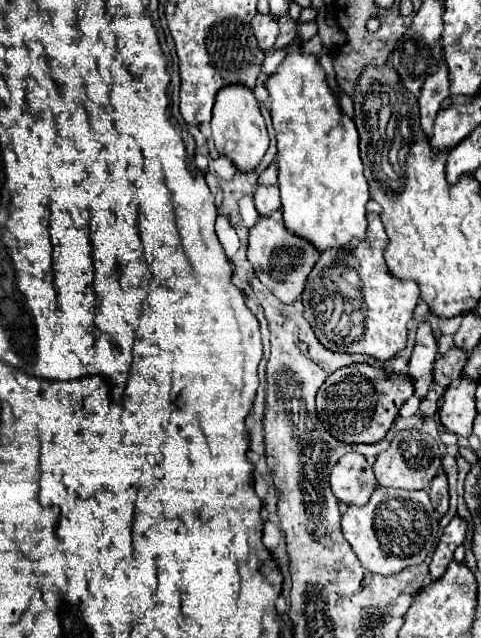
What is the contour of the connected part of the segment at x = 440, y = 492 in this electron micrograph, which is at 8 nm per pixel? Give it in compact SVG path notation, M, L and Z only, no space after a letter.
M439 472L431 486L429 486L429 496L431 496L431 502L433 502L433 508L439 512L439 514L445 514L447 508L449 508L449 494L447 494L447 476L443 472Z

